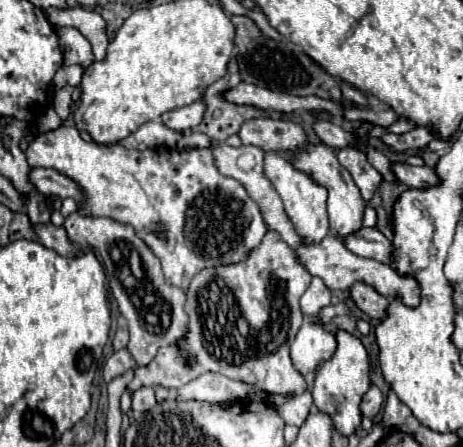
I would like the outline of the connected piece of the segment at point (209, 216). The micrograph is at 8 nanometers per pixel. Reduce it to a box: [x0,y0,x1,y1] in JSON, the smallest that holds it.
[26,125,266,289]

